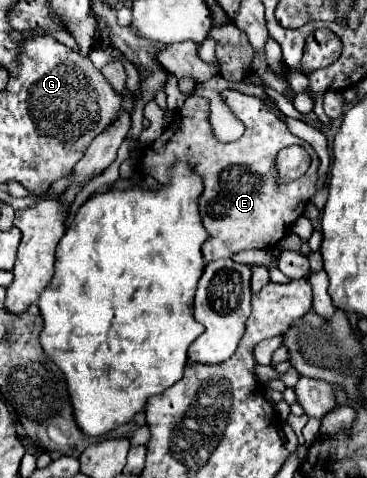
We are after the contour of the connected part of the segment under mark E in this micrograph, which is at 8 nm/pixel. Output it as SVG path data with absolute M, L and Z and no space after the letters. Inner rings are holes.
M225 89L221 93L223 101L227 103L227 107L233 111L233 115L243 121L245 125L245 135L235 141L235 143L221 143L211 129L209 123L209 103L203 97L187 97L187 101L181 105L181 109L177 111L177 117L173 121L173 125L169 129L165 129L155 143L145 149L143 153L143 161L139 171L151 175L153 179L157 179L159 183L165 183L169 179L169 167L175 161L189 161L193 165L193 169L203 177L205 183L205 191L199 197L199 211L201 211L201 219L205 229L211 233L211 239L203 245L203 257L205 261L213 261L213 259L221 259L221 257L231 257L239 251L247 251L247 249L273 249L285 235L285 231L291 229L291 225L303 215L305 205L311 201L311 197L315 195L315 185L317 185L317 167L319 167L319 157L313 151L313 147L309 143L305 143L303 139L295 137L281 119L277 119L273 113L269 113L259 97L251 97L245 95L241 91L235 89ZM289 145L301 145L309 151L311 155L311 167L307 169L305 177L299 177L291 183L283 183L277 185L277 167L275 167L275 159L277 153L283 147Z

